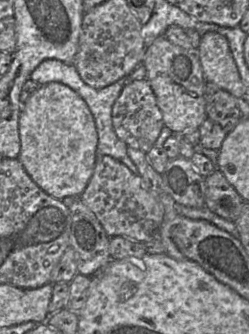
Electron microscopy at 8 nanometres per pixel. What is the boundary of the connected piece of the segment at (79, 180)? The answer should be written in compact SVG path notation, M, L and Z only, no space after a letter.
M59 82L40 85L22 104L18 130L18 159L30 178L55 199L79 197L94 172L98 144L95 120L83 98Z

